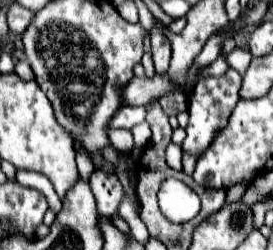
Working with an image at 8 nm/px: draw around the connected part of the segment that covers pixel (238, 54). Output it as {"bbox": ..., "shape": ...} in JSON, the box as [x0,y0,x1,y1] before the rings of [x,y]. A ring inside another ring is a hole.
{"bbox":[224,47,252,73],"shape":[[[236,47],[236,49],[230,51],[230,53],[224,53],[224,57],[226,57],[228,67],[236,69],[238,73],[244,73],[244,71],[248,69],[248,65],[250,65],[250,59],[252,59],[250,51],[246,51],[246,49],[242,49],[242,47]]]}

